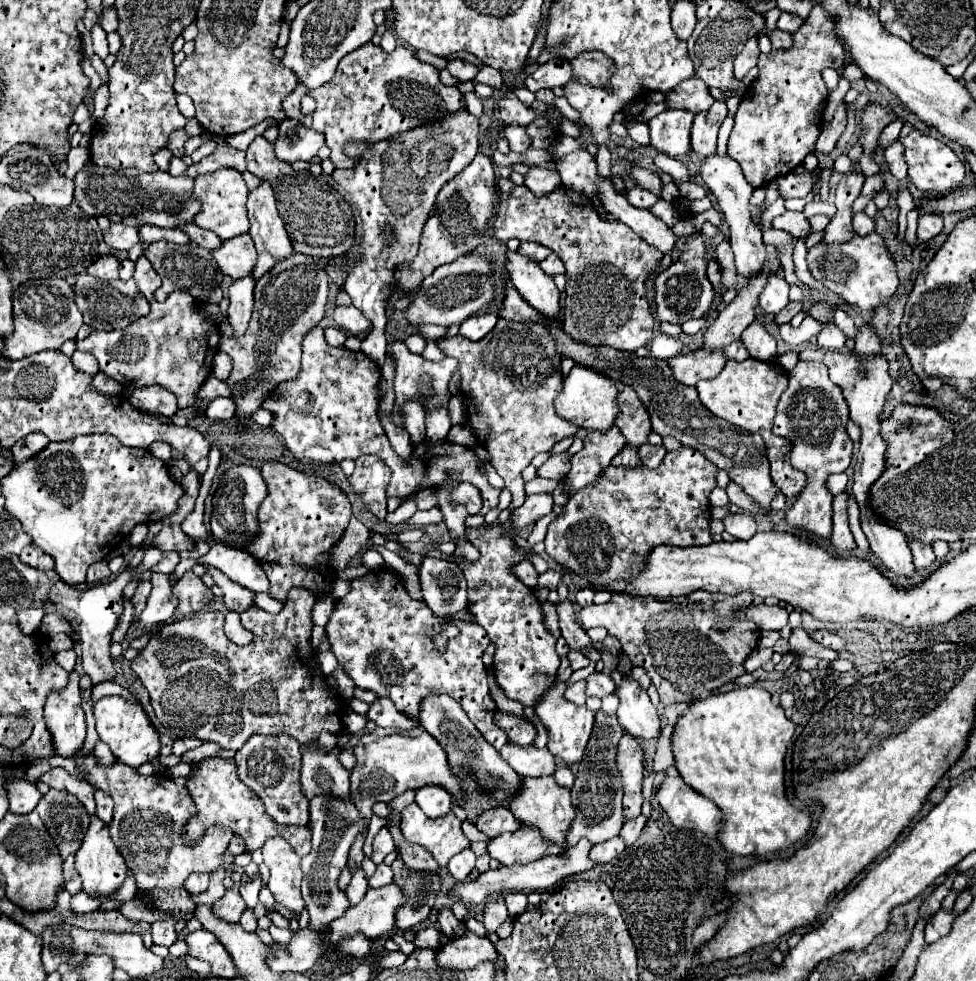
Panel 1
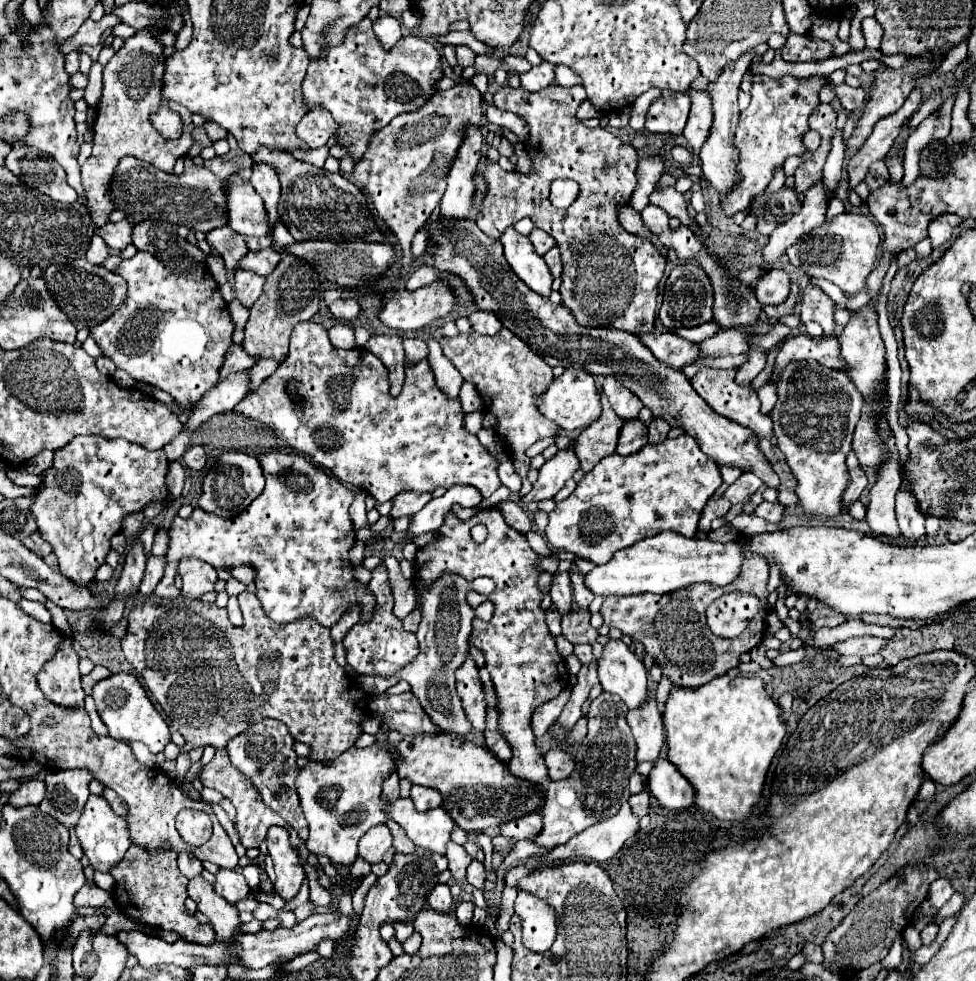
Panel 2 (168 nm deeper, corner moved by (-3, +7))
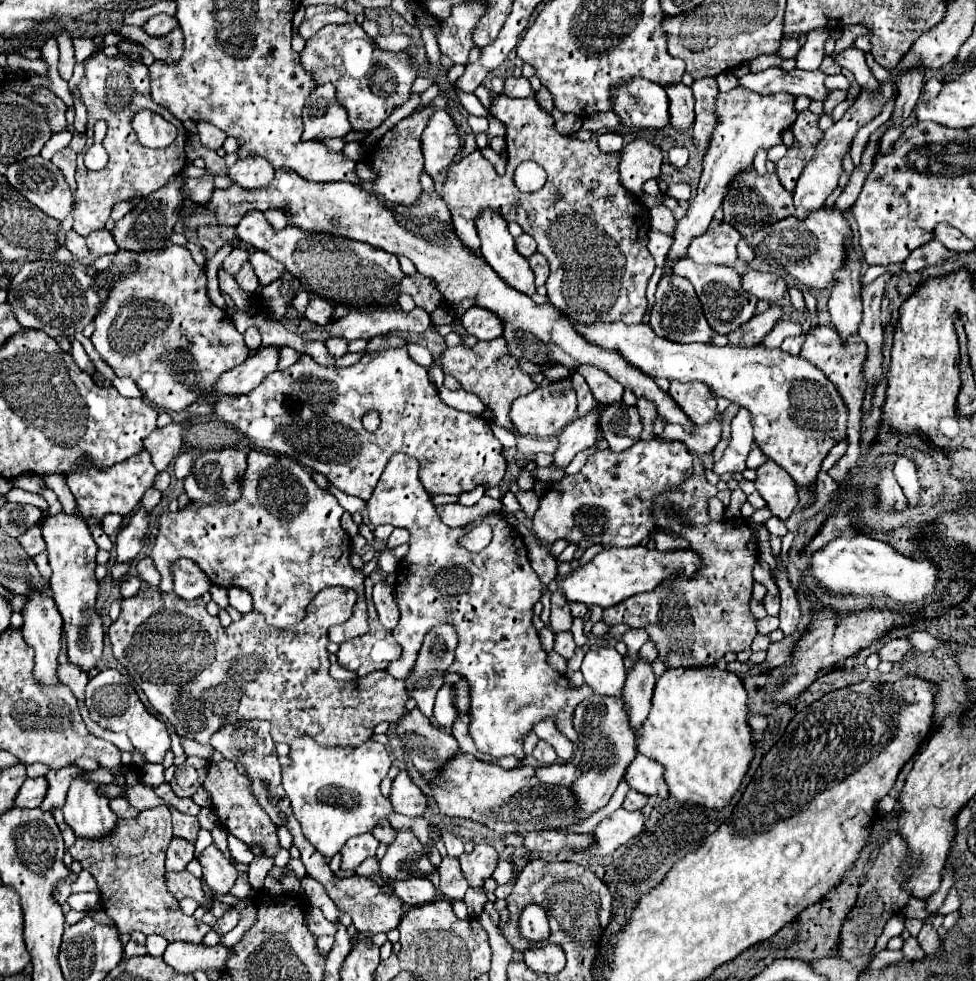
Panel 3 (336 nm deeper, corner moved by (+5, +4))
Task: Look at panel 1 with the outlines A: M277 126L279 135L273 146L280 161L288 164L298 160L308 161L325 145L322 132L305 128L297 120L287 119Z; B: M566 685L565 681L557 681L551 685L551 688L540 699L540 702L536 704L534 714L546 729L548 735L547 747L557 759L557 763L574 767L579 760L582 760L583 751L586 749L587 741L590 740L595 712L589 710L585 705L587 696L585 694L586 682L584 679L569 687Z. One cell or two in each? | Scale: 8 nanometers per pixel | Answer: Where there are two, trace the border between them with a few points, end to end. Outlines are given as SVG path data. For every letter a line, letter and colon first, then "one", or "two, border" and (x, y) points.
A: one
B: two, border (567, 687), (563, 691), (563, 696), (573, 703), (584, 705)

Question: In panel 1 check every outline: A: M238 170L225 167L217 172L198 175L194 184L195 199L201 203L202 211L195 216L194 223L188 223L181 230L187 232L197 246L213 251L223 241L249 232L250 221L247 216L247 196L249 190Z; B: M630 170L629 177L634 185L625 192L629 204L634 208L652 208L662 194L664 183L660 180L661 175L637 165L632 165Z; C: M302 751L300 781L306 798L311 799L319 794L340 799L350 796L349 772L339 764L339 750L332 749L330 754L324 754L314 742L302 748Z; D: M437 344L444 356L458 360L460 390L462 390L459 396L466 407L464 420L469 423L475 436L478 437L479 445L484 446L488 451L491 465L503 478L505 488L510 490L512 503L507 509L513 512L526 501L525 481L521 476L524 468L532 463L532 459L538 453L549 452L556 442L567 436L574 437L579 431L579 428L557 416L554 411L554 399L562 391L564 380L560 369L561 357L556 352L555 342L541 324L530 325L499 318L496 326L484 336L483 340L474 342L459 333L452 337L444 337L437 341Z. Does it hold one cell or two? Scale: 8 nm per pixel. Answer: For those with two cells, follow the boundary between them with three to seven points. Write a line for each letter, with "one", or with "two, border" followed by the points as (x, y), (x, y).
A: two, border (194, 223), (213, 231), (222, 241)
B: two, border (634, 184), (651, 191), (659, 198)
C: one
D: one

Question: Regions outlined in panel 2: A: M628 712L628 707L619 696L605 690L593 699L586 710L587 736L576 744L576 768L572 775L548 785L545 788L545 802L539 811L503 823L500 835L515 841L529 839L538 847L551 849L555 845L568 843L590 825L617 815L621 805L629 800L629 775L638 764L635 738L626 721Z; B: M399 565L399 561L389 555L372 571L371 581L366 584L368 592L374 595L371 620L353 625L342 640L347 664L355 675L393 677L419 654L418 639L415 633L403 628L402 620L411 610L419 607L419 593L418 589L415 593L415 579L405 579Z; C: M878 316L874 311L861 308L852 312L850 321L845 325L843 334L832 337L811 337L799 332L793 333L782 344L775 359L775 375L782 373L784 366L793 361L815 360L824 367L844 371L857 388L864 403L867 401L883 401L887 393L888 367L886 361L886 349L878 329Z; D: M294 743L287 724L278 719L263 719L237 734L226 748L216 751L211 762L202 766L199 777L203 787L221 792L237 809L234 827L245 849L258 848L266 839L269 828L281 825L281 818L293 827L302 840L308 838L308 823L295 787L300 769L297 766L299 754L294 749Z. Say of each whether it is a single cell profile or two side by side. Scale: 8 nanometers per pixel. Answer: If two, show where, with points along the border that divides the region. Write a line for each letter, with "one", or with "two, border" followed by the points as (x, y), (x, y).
A: two, border (539, 811), (538, 813), (541, 817), (540, 831), (529, 839)
B: two, border (381, 562), (388, 571), (388, 583), (393, 597), (393, 612), (401, 620)
C: two, border (838, 338), (839, 354), (840, 369)
D: two, border (226, 748), (231, 763), (252, 782), (264, 804), (282, 817)

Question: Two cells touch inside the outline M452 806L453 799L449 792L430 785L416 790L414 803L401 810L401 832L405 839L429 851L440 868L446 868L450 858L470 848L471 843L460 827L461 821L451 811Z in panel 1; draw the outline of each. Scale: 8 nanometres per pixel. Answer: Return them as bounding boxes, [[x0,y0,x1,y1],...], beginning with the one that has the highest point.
[[414,785,453,818],[401,803,471,868]]

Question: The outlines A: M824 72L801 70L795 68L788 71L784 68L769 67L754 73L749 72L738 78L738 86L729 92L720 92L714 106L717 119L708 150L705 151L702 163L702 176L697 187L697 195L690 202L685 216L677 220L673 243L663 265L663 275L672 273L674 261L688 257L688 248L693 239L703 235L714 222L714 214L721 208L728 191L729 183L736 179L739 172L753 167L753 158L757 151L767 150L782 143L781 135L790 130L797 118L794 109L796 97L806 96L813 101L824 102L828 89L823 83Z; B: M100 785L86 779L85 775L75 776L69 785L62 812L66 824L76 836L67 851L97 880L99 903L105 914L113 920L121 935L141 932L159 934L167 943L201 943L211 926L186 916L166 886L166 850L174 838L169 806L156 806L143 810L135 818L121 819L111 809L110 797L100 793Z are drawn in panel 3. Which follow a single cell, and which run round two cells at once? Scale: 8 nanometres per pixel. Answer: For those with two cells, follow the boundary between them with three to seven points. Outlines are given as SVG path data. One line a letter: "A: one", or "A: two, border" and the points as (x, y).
A: two, border (738, 86), (761, 94), (786, 91), (795, 97)
B: two, border (118, 818), (111, 832), (102, 838), (76, 837)

